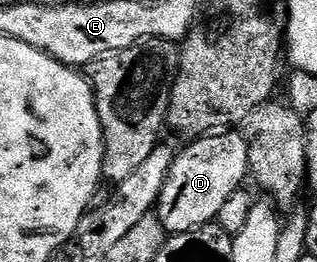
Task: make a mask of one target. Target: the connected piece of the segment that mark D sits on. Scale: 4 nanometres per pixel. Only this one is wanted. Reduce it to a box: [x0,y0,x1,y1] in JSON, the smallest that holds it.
[154,132,248,235]

